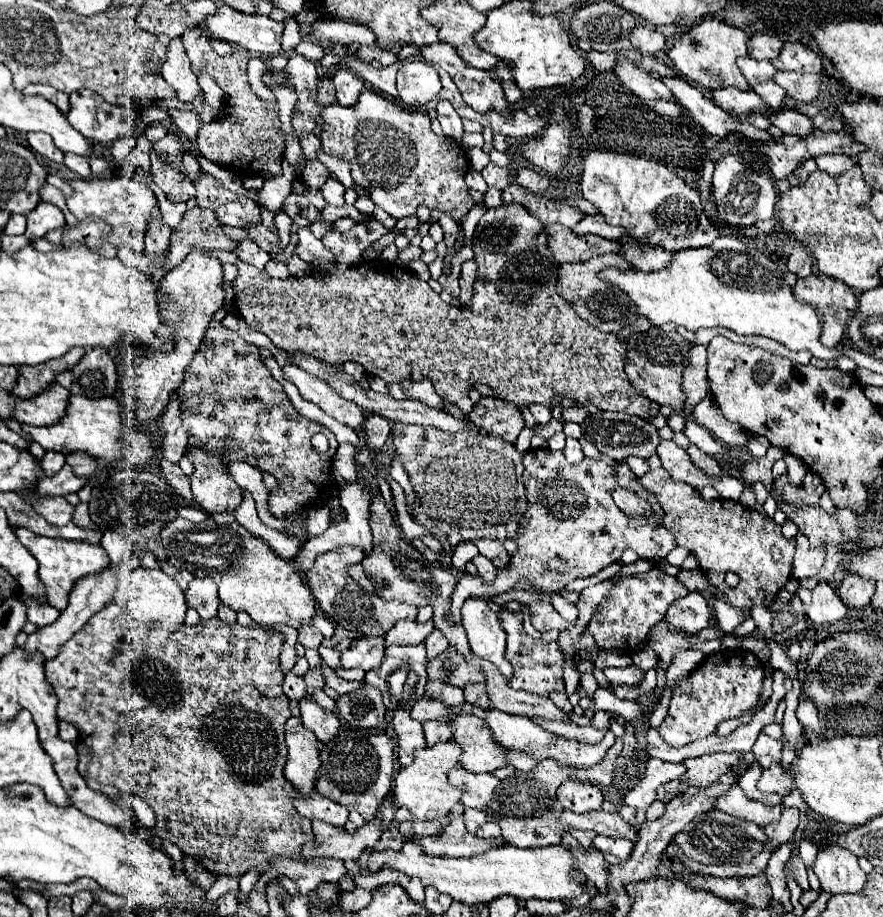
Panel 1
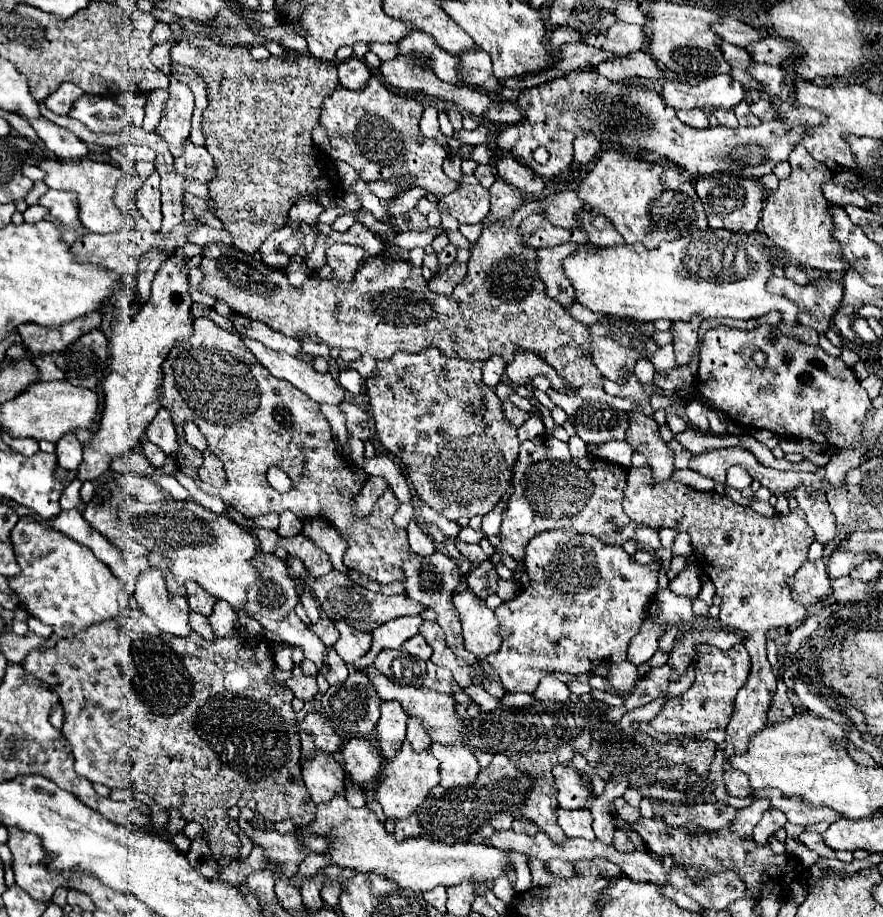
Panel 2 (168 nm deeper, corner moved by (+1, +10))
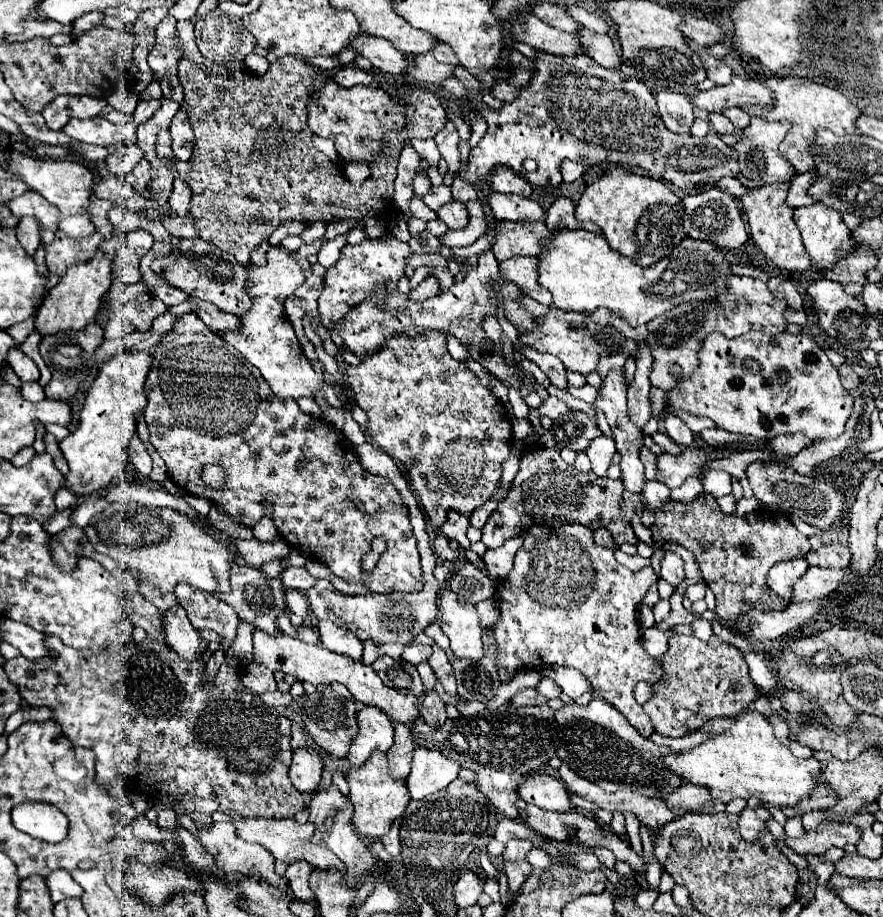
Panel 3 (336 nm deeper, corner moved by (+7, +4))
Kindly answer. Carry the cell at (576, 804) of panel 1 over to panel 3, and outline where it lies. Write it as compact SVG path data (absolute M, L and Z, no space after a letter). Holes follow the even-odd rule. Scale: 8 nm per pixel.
M533 774L529 776L521 786L519 786L519 796L527 804L535 804L543 810L553 810L553 812L569 812L571 802L569 802L569 792L563 786L563 780L551 774Z

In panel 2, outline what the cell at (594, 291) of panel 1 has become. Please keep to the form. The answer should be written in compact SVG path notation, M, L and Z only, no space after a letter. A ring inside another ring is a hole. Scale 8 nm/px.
M559 244L553 248L537 250L537 272L545 284L545 292L563 306L569 306L575 300L573 288L569 280L565 280L565 274L561 272L561 260L575 250L583 250L583 244Z

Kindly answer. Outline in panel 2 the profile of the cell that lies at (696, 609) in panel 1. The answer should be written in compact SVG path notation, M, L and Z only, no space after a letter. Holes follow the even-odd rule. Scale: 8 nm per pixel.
M687 564L671 582L669 582L669 588L673 594L679 594L679 596L689 596L691 600L697 598L699 590L701 590L701 584L699 584L699 570L695 564Z

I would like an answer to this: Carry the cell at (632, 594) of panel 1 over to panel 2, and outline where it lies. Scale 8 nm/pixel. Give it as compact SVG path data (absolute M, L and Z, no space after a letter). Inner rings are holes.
M547 530L529 540L525 548L525 572L529 584L523 586L513 600L503 602L495 610L501 648L497 650L497 658L495 654L487 658L501 676L505 690L531 694L537 688L537 682L553 670L595 674L597 664L605 664L609 686L619 694L631 694L639 680L639 672L637 666L627 660L627 648L647 616L647 604L655 594L659 568L659 562L649 566L635 562L621 544L603 544L591 534L579 534L573 530Z

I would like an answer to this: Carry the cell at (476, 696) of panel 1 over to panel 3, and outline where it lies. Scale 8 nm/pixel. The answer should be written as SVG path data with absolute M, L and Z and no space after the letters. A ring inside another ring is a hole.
M427 692L423 696L423 700L421 700L421 716L433 728L439 728L447 720L445 702L439 698L437 692Z

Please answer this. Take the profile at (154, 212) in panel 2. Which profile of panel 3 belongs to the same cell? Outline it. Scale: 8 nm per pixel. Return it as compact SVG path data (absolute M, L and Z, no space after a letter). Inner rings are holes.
M141 160L139 166L125 176L125 180L133 186L135 192L139 192L139 194L147 192L149 190L149 182L151 182L151 164L147 160Z

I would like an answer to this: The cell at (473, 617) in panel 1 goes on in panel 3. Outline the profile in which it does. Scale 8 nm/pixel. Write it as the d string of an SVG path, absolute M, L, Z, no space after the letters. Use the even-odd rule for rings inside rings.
M449 588L441 590L441 630L451 640L451 650L457 658L479 660L483 656L483 628L473 604L461 604Z

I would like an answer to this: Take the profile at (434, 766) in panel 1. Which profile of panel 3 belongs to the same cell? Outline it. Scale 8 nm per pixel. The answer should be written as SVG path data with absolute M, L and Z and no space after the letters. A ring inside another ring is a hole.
M375 752L369 762L351 770L347 774L347 782L349 782L349 800L355 808L355 814L353 814L351 822L357 830L357 834L363 836L363 838L365 836L381 838L383 834L387 834L393 820L401 818L407 804L411 802L411 796L407 794L407 780L405 778L401 778L401 780L391 778L389 762L387 762L385 752Z

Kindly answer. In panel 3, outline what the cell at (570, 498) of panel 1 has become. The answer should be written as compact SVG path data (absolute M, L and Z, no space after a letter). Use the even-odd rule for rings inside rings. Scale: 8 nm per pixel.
M531 444L521 454L521 464L509 494L499 502L497 510L483 526L483 544L487 548L499 548L505 540L523 536L531 526L559 526L565 522L579 522L591 530L607 528L617 546L629 542L637 544L629 522L621 518L619 502L623 494L623 482L611 478L599 478L593 472L579 472L573 464L563 462L557 450L549 450L541 444Z

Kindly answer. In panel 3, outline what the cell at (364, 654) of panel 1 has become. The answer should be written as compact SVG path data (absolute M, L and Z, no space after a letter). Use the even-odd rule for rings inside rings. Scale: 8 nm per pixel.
M319 620L317 622L317 632L321 636L321 642L325 648L329 648L335 654L343 654L347 658L359 660L363 654L363 644L361 640L351 634L347 628L335 626L331 620Z

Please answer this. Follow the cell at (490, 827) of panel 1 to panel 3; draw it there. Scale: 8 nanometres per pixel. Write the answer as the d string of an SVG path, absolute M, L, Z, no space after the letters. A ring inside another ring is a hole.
M503 818L499 824L497 824L497 828L495 828L495 832L493 832L493 838L497 838L499 842L507 842L507 840L511 840L511 838L529 838L537 848L541 848L541 842L545 842L547 838L543 838L543 836L539 836L539 834L535 834L531 828L527 828L523 822L519 822L519 820L509 820L509 818Z

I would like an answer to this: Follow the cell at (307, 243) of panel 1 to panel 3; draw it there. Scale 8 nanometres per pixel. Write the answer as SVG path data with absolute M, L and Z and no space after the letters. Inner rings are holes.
M397 238L393 240L363 240L361 244L347 244L341 250L341 256L335 266L327 268L325 274L325 288L319 296L319 314L327 328L335 326L353 306L365 302L371 296L377 296L383 292L383 282L393 280L397 282L405 272L405 258L411 254L411 248L407 242L401 242Z

